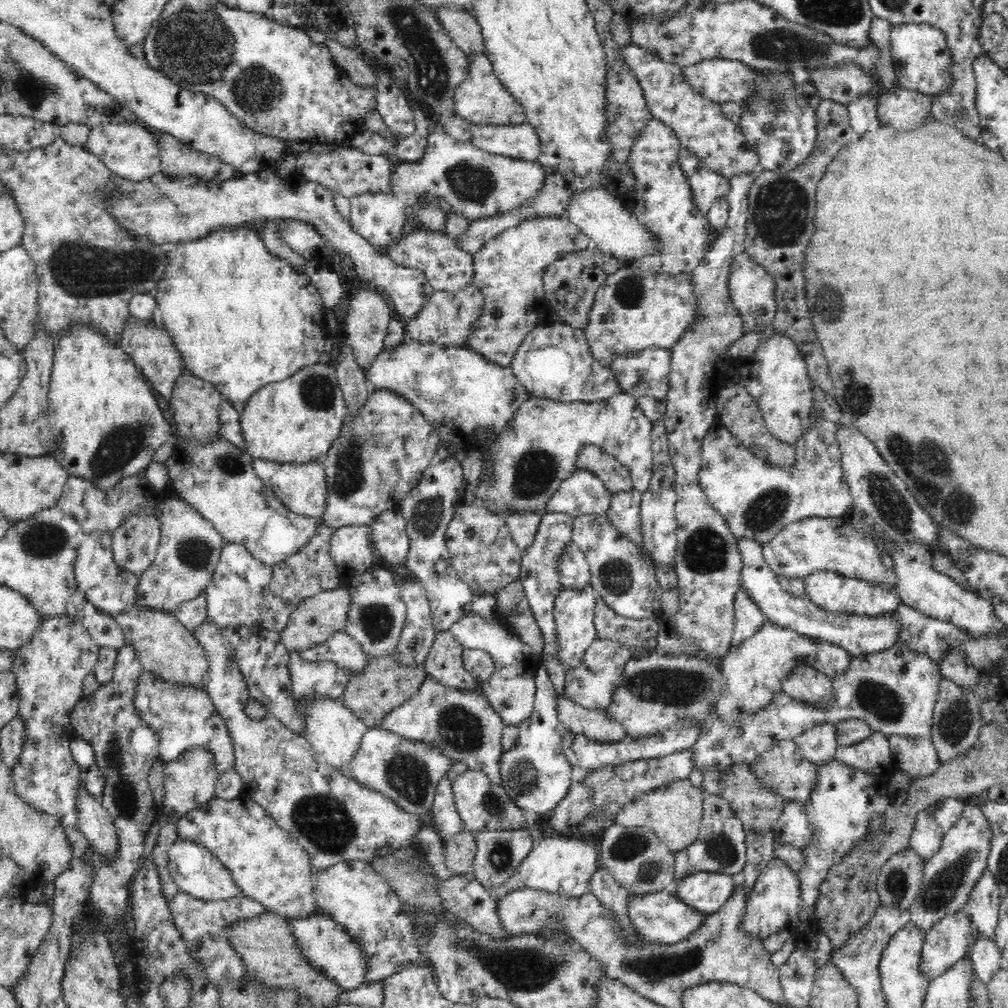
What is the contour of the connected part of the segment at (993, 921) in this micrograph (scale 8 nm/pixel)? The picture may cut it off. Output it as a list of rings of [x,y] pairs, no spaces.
[[[986,866],[972,889],[966,907],[973,928],[977,932],[988,933],[992,937],[998,922],[1001,904],[997,880]]]

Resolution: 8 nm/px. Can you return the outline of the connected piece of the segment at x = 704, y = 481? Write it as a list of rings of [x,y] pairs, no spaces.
[[[718,422],[710,428],[709,434],[704,438],[702,446],[702,468],[699,479],[704,489],[708,502],[715,508],[720,516],[726,521],[731,533],[737,539],[748,539],[764,544],[772,540],[788,524],[808,517],[842,517],[846,507],[852,503],[851,494],[843,482],[839,466],[839,454],[837,442],[833,438],[836,426],[829,422],[818,424],[816,431],[804,436],[800,444],[796,444],[798,453],[798,466],[792,472],[778,468],[768,468],[762,458],[754,456],[747,449],[741,448],[734,435],[726,431]]]

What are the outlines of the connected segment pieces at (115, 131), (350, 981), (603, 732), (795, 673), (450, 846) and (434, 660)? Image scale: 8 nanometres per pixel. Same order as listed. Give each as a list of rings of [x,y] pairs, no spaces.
[[[138,120],[97,124],[91,128],[85,145],[100,157],[111,171],[122,177],[138,180],[161,170],[162,155],[159,139]]]
[[[316,911],[303,917],[283,916],[283,918],[283,922],[286,923],[293,936],[295,948],[305,958],[307,966],[310,966],[315,974],[335,984],[342,991],[349,991],[361,985],[365,973],[363,956],[357,944],[353,943],[341,924]]]
[[[566,696],[558,698],[558,714],[566,728],[601,743],[619,741],[626,736],[618,723],[605,715],[604,709],[589,709]]]
[[[798,663],[783,684],[784,692],[811,706],[814,710],[822,712],[832,710],[831,700],[835,696],[834,681],[815,670],[814,667]]]
[[[465,831],[459,836],[444,840],[446,866],[458,875],[466,875],[474,870],[477,854],[475,834]]]
[[[438,631],[436,642],[427,656],[426,671],[442,686],[460,692],[474,692],[481,688],[463,663],[463,648],[451,637],[449,631]]]

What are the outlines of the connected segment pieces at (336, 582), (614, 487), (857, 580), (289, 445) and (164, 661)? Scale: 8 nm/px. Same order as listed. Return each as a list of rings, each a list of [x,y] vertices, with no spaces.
[[[321,522],[314,529],[306,544],[303,544],[294,554],[272,565],[273,578],[269,586],[270,592],[263,598],[261,604],[262,616],[260,619],[264,627],[281,632],[299,602],[322,591],[336,590],[340,586],[341,573],[336,559],[331,555],[334,534],[336,534],[334,527],[326,526]]]
[[[596,443],[580,445],[576,466],[596,473],[613,493],[635,490],[631,472],[614,455],[607,453]]]
[[[834,570],[814,571],[804,579],[808,598],[827,611],[876,616],[896,611],[898,606],[903,604],[902,595],[892,581],[884,583],[884,581],[876,581],[876,579],[844,575],[844,573]]]
[[[334,362],[306,364],[292,376],[258,387],[240,407],[244,447],[255,459],[299,463],[322,459],[348,415]]]
[[[132,603],[130,608],[117,614],[114,619],[122,629],[125,644],[133,648],[144,669],[150,669],[150,671],[158,673],[160,677],[164,677],[168,681],[176,681],[176,683],[184,681],[184,683],[196,685],[196,687],[203,690],[203,680],[207,669],[205,651],[196,635],[174,615],[172,610]]]

